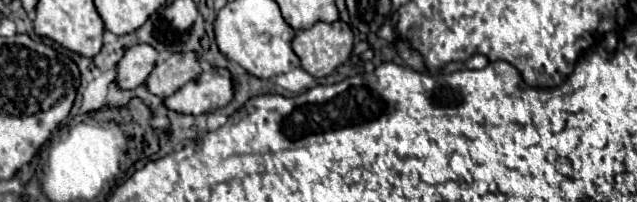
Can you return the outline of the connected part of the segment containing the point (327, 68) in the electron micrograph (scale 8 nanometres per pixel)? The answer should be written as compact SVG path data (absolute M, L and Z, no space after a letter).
M317 22L313 32L297 32L293 40L293 50L301 60L301 66L315 78L331 74L341 66L353 50L353 32L343 22L333 24Z

